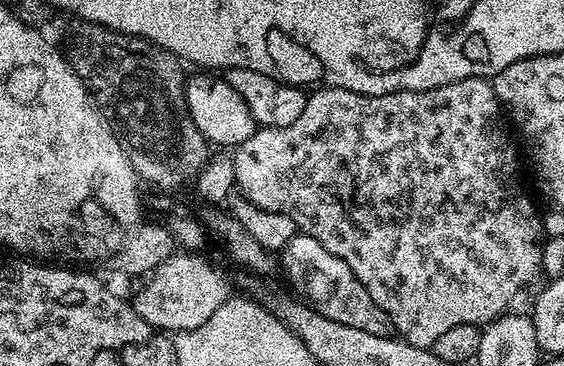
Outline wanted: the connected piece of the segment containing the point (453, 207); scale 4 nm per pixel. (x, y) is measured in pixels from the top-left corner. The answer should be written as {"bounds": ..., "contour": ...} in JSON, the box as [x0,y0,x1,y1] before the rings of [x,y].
{"bounds":[234,78,545,350],"contour":[[[483,78],[462,80],[444,88],[434,88],[432,92],[394,92],[389,96],[361,96],[349,90],[323,86],[308,95],[305,114],[301,114],[293,126],[260,127],[234,149],[235,188],[242,199],[248,200],[261,211],[287,217],[300,233],[317,238],[317,242],[321,242],[329,254],[349,266],[349,270],[365,286],[369,298],[373,298],[373,302],[377,302],[377,306],[387,312],[392,329],[402,339],[413,347],[431,350],[441,334],[463,330],[466,324],[486,326],[499,319],[510,309],[507,307],[514,302],[515,295],[535,275],[540,275],[545,243],[543,217],[519,181],[519,156],[515,153],[515,144],[507,128],[509,124],[495,97],[495,89]]]}

